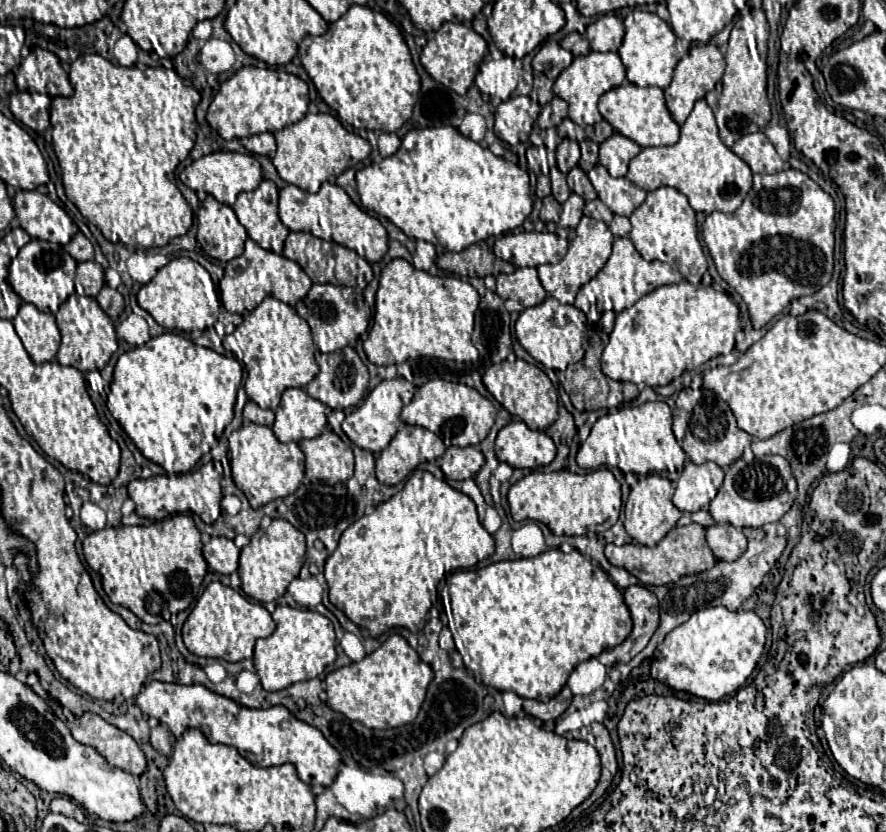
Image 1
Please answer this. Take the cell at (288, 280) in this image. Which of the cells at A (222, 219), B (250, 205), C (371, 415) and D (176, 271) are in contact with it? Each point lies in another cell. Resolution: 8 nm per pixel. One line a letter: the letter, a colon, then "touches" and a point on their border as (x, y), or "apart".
A: touches (238, 255)
B: touches (263, 247)
C: apart
D: touches (219, 296)

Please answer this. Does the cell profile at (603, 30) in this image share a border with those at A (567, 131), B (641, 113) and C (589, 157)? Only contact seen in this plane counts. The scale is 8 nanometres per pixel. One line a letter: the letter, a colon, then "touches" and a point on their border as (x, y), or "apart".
A: apart
B: apart
C: apart

